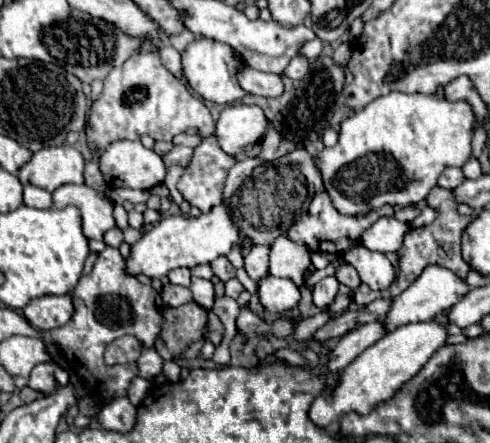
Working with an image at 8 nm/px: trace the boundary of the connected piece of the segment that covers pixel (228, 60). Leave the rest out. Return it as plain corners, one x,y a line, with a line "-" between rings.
198,39
194,43
188,45
188,49
182,53
182,69
184,69
184,77
188,81
188,85
206,101
214,101
214,103
234,103
240,101
242,97
246,97
248,93
240,87
238,83
238,71
244,67
240,55
226,43
214,41
214,39

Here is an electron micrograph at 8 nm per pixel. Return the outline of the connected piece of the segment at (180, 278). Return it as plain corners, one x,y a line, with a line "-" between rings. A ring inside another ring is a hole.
172,269
168,273
168,279
176,285
182,285
182,287
190,287
190,279
192,279
192,271
190,269

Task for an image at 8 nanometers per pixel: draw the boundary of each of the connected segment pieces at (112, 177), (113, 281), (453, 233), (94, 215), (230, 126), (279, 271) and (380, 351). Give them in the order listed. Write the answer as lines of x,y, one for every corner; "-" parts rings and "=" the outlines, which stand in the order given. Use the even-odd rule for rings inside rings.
120,139
110,143
100,153
100,171
110,187
152,189
160,185
166,175
166,167
160,155
146,149
140,141
=
106,247
98,253
94,269
90,275
80,277
72,291
74,315
66,327
44,331
42,337
54,343
62,355
68,359
72,369
88,383
94,393
102,393
102,399
114,395
126,395
130,379
136,375
136,363
108,366
104,363
104,347
122,335
136,335
144,347
152,347
156,335
160,333
160,315
164,311
162,299
152,285
140,283
134,275
126,271
126,259
116,247
=
438,185
430,191
430,195
426,197
426,203
428,203
428,207
434,207
434,209
438,211
438,217
434,219
432,225
412,228
404,235
402,247
400,247
398,253
396,253
399,263
398,276
388,289
384,289
384,291
372,291
366,283
362,283
362,285
354,291
354,303
356,303
358,307
366,307
368,303
372,303
372,301
376,301
376,299
394,299
396,295
400,295
404,289
408,289
408,287
416,281
416,277
422,273
422,269
424,269
426,265
446,267
446,269
454,271
460,279
466,279
466,273
468,273
470,267
468,267
468,265
464,263
464,259
462,259
460,239
462,239
462,233
466,231
466,227
470,225
472,217
460,215
460,213
456,211
458,203
456,203
456,199
454,199
454,193
448,191
448,189
442,189
442,187
438,187
=
64,185
52,193
54,207
62,209
66,205
74,205
82,215
82,231
88,239
102,239
102,235
116,227
114,223
114,205
98,191
88,185
=
228,105
216,121
216,139
228,155
238,155
250,149
264,135
268,121
256,105
=
284,233
272,243
270,273
274,277
288,277
294,285
300,287
304,283
304,275
308,267
312,265
310,259
312,259
312,251
302,243
294,243
=
434,321
426,323
410,323
404,327
398,327
390,333
386,333
382,339
378,339
374,345
370,345
366,351
362,351
340,375
340,381
336,389
330,393
330,397
318,395
310,405
310,419
318,427
328,427
344,413
360,413
368,415
368,411
376,409
380,403
388,401
420,367
434,355
436,349
440,349
446,341
446,327
438,325

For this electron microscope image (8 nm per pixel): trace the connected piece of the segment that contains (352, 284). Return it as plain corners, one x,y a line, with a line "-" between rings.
342,261
342,263
336,267
336,279
338,279
340,283
348,285
350,289
356,289
356,287
360,285
358,271
356,271
350,263
346,263
346,261

